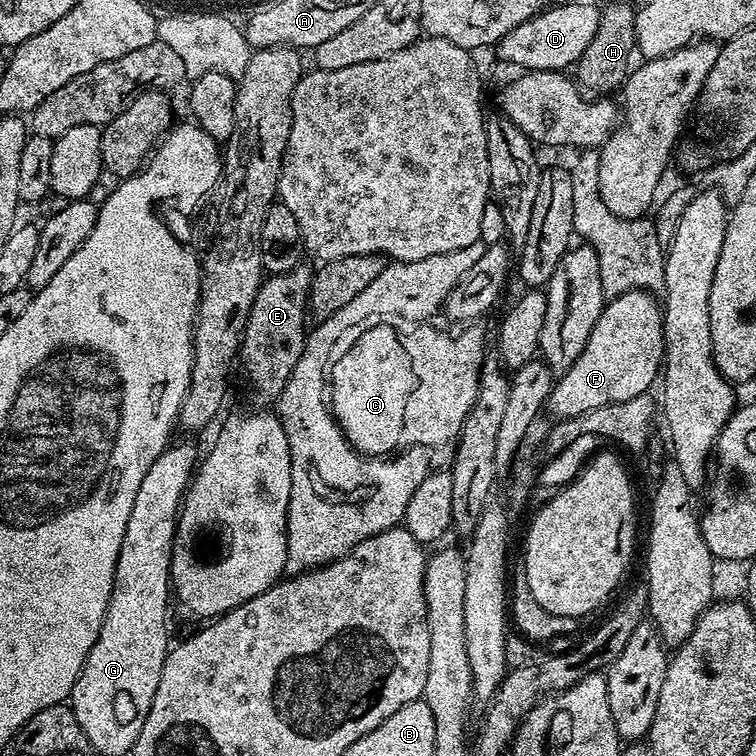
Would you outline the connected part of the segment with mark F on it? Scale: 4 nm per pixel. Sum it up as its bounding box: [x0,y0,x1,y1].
[547,291,664,420]

